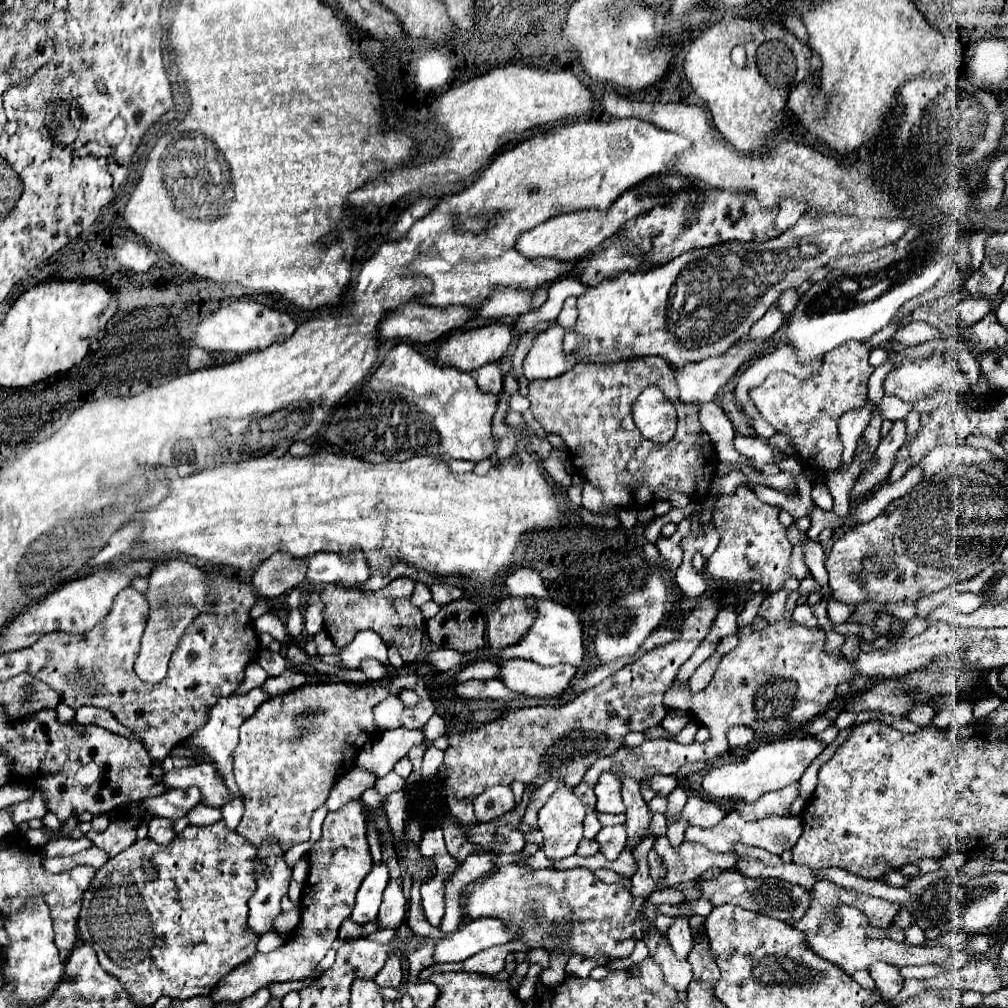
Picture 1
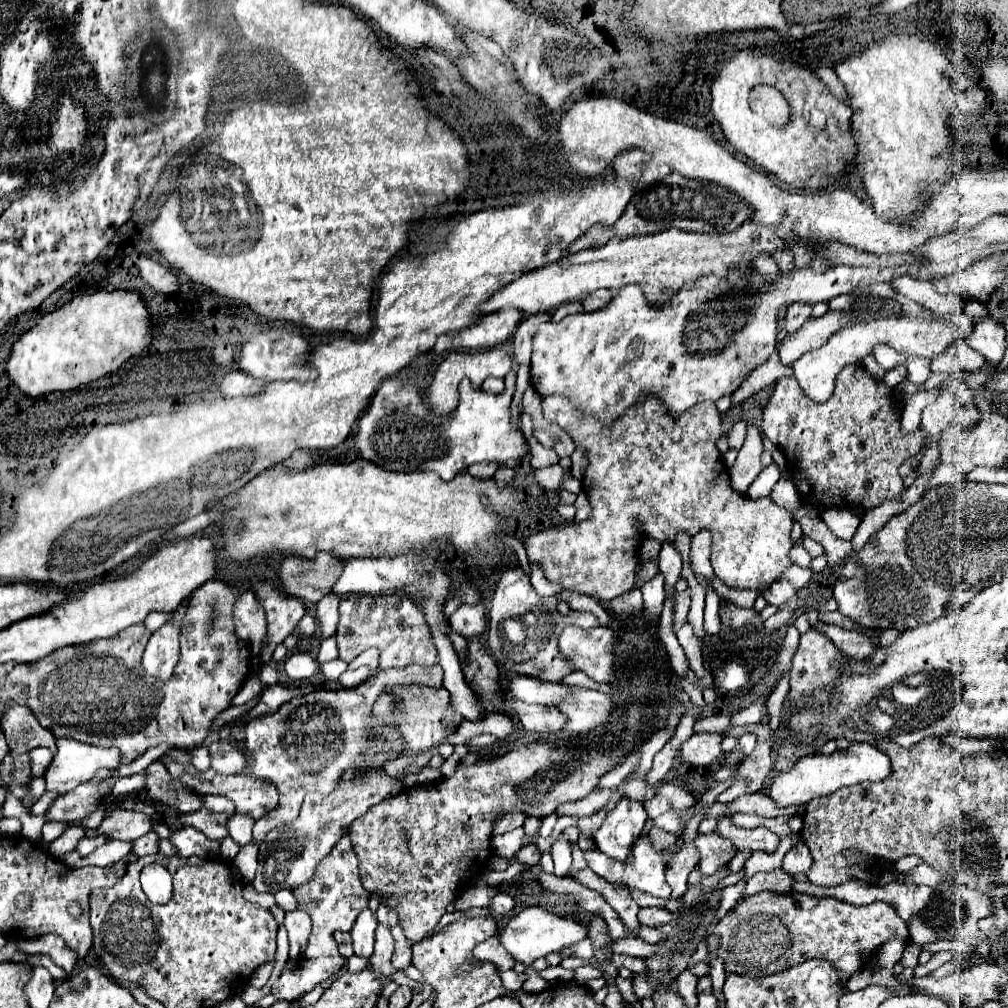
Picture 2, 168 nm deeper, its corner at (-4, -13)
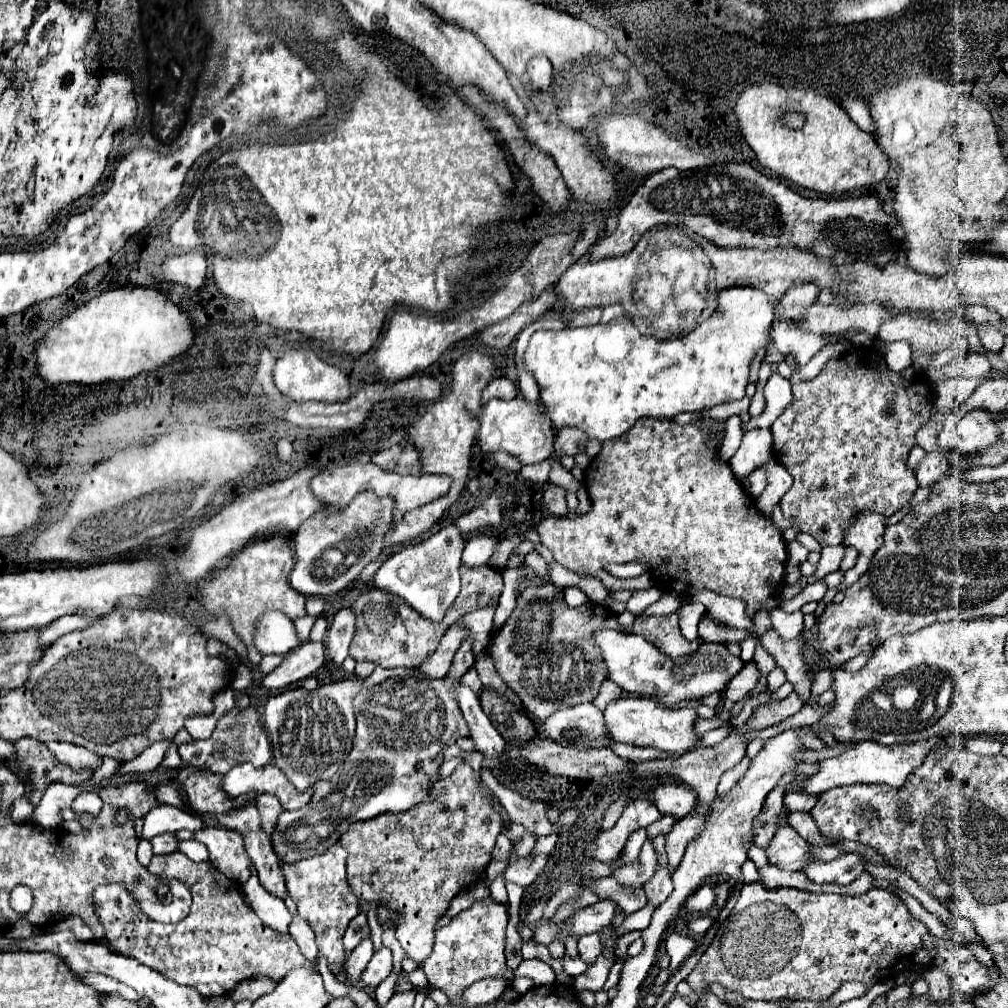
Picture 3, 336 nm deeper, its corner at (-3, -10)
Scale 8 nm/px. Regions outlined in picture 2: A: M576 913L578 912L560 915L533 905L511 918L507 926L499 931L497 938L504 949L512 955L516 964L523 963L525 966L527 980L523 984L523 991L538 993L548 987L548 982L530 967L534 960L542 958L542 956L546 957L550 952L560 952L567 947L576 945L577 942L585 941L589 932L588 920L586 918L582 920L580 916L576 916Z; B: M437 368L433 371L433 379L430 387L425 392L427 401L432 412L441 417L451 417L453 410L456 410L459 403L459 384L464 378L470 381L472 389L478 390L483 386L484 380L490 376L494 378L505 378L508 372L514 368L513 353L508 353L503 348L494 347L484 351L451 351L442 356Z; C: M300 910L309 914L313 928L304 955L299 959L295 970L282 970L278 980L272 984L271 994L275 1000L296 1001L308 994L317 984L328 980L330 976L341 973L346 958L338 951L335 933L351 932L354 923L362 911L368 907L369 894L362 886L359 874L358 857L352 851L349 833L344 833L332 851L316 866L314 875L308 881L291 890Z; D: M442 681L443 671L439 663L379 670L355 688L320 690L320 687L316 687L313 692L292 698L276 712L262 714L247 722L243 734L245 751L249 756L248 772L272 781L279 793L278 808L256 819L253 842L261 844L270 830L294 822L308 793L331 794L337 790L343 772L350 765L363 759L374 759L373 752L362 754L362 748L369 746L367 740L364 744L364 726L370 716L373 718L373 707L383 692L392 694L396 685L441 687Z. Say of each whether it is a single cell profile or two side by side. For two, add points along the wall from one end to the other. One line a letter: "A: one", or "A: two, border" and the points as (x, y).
A: one
B: one
C: one
D: one

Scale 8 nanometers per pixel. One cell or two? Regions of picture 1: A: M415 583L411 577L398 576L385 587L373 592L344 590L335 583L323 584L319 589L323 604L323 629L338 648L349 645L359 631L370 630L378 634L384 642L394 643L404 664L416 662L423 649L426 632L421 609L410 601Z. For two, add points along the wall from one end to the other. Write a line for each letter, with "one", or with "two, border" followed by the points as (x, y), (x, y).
A: one

